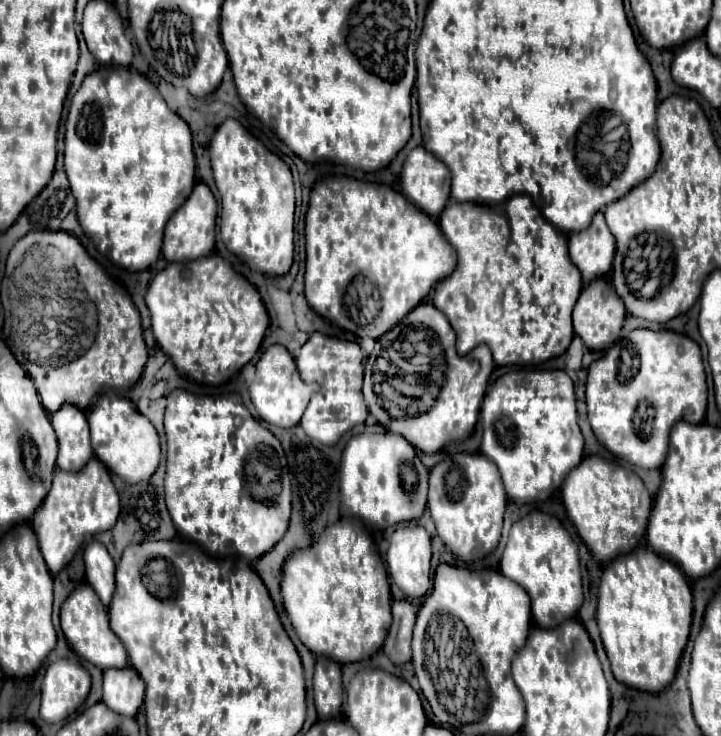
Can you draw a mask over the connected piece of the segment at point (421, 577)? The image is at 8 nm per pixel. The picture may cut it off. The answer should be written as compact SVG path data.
M403 525L391 535L387 551L387 571L405 597L423 597L431 587L431 535L421 525Z

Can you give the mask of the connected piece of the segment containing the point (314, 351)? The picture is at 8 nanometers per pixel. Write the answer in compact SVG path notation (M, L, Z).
M311 333L305 345L301 347L295 363L299 369L299 375L305 383L317 381L321 385L321 391L315 393L301 417L303 431L323 443L323 445L335 445L339 437L353 429L359 423L365 423L369 411L363 401L361 383L363 383L363 355L361 347L355 341L345 341L339 337L329 337L323 333Z

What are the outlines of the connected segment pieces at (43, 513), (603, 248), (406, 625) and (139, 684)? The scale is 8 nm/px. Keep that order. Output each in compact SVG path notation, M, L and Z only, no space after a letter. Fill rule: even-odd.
M91 457L87 465L75 473L55 467L51 491L47 493L43 505L35 511L35 517L31 521L49 571L61 571L73 559L75 551L81 547L87 535L97 535L101 531L111 529L117 517L119 495L107 467L97 457Z
M603 211L595 213L583 233L569 235L569 257L581 271L583 283L609 273L615 255L615 237L607 229Z
M393 599L393 625L389 629L383 653L395 663L411 661L411 633L415 625L417 607L407 599Z
M129 665L127 669L105 669L103 671L103 703L127 717L135 717L143 705L145 685L139 673Z

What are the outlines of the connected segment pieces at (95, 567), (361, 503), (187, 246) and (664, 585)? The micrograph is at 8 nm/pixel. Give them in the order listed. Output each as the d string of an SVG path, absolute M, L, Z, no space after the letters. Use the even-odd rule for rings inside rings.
M91 539L87 543L83 559L87 583L95 589L101 603L109 605L115 591L115 561L111 559L107 547L97 539Z
M359 433L349 439L341 459L341 515L363 519L373 529L387 529L389 525L419 519L427 503L429 469L417 459L415 447L397 433Z
M197 183L191 191L191 197L173 213L171 221L167 223L165 237L163 237L163 255L167 261L185 261L197 259L203 255L211 255L215 247L215 219L217 219L217 201L211 189L205 183Z
M637 547L631 553L623 553L623 557L615 557L615 561L603 569L597 601L597 623L615 679L627 687L649 693L665 689L675 677L679 657L689 639L691 611L691 589L679 565L671 565L665 557L655 557L647 547Z

